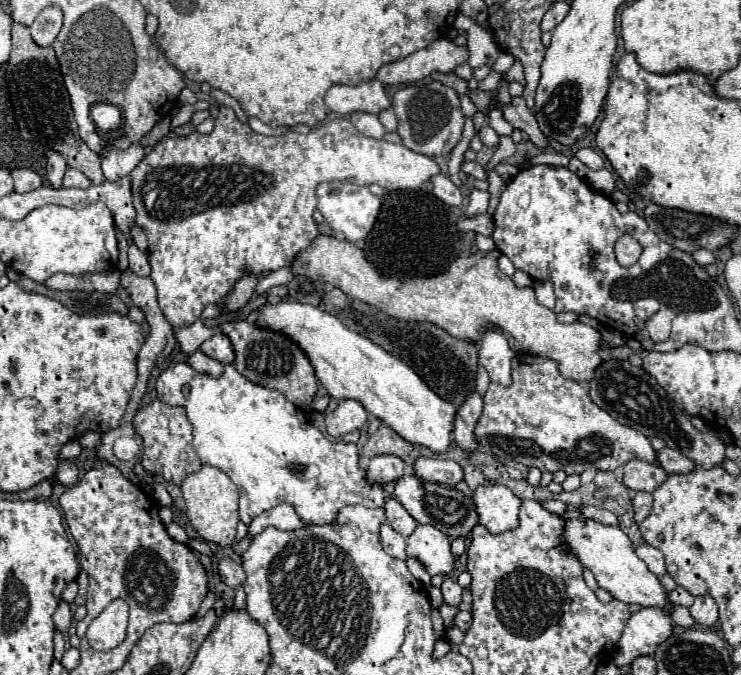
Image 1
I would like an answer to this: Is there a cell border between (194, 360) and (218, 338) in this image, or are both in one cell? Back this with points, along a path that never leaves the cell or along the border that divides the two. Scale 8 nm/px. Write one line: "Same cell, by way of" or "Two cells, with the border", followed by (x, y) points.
Two cells, with the border (200, 350), (203, 353), (205, 353), (205, 355), (208, 355), (209, 357), (212, 357), (213, 359), (220, 361), (225, 366)

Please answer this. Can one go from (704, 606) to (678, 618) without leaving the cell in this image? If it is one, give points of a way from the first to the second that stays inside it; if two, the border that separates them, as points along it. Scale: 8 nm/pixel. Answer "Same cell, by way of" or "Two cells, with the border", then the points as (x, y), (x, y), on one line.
Two cells, with the border (689, 608), (691, 617), (693, 617), (693, 619), (695, 620), (697, 627)

